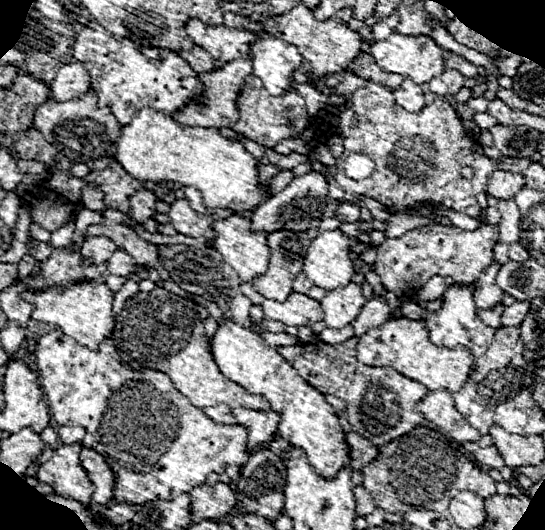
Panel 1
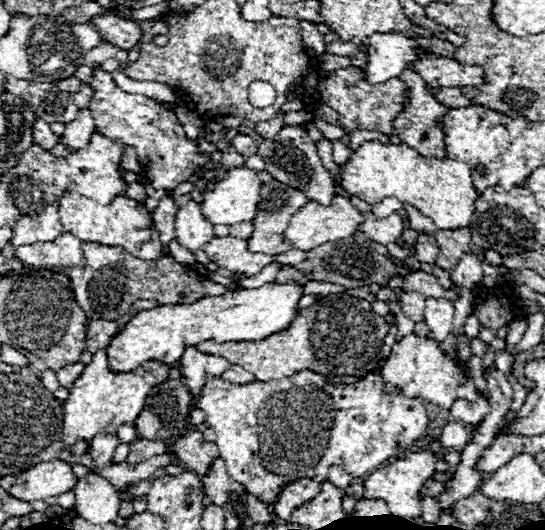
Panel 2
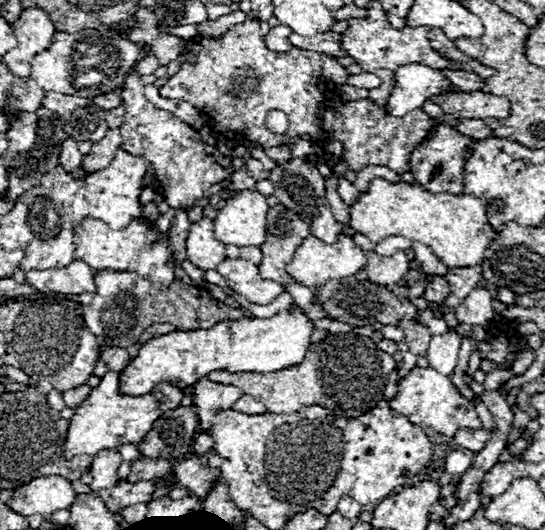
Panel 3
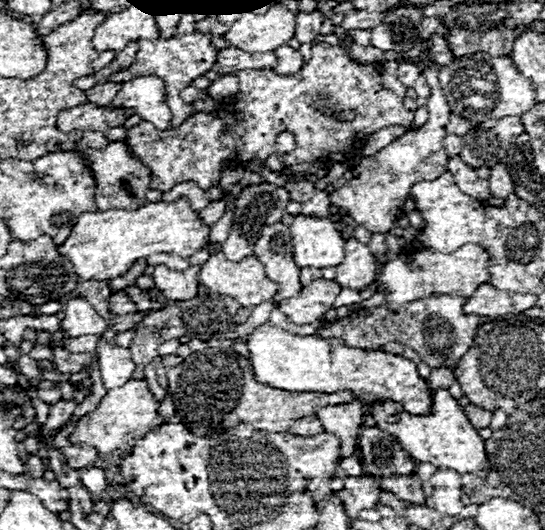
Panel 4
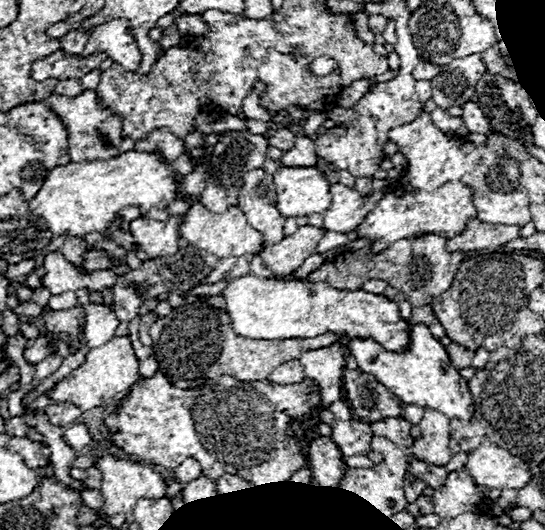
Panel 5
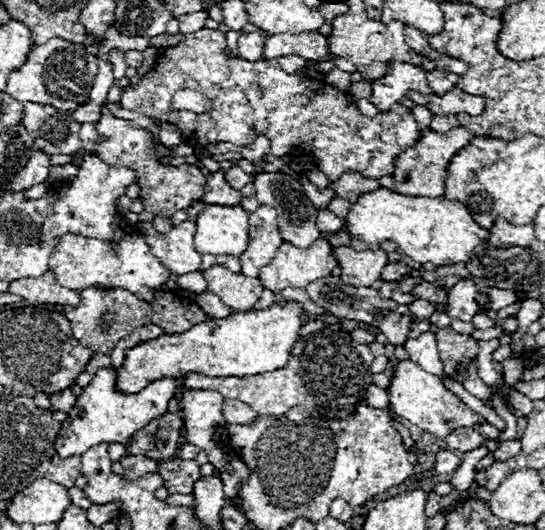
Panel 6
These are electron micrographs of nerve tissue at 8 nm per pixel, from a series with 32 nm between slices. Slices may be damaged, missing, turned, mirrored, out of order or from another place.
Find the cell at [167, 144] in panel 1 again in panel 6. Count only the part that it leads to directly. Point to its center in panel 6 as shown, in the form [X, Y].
[429, 229]

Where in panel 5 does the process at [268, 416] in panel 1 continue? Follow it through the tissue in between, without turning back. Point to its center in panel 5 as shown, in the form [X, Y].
[324, 368]

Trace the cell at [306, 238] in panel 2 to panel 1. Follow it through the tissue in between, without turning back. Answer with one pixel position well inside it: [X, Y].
[245, 252]

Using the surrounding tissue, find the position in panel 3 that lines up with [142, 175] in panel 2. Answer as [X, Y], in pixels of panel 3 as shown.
[158, 192]

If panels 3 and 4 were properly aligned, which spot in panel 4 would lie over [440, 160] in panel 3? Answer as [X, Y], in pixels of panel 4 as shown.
[122, 175]

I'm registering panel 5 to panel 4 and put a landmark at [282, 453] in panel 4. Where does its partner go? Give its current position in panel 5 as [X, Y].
[267, 399]

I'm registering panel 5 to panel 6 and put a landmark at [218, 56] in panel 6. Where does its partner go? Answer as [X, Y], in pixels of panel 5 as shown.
[292, 20]

